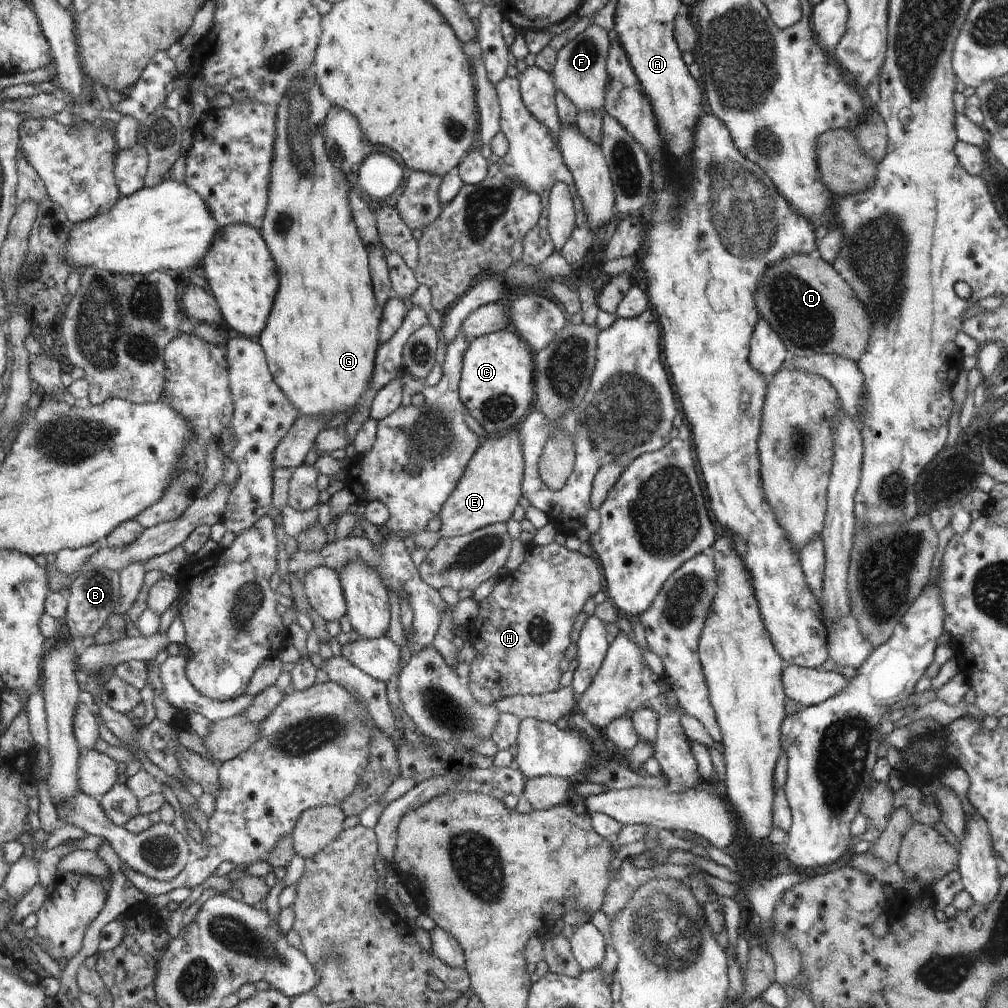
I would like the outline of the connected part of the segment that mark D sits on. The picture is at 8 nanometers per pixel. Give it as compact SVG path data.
M794 254L788 256L786 261L770 266L762 279L758 282L758 291L754 294L754 302L760 318L770 324L771 330L778 334L784 347L794 356L810 357L816 354L836 354L856 361L866 350L870 338L870 316L850 290L850 286L840 277L830 263L822 258L813 259L808 254Z

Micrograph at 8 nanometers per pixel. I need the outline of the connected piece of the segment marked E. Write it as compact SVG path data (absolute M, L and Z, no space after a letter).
M518 427L504 433L489 435L470 458L458 486L439 513L442 527L440 537L460 537L497 523L508 523L523 496L525 470L522 440Z

